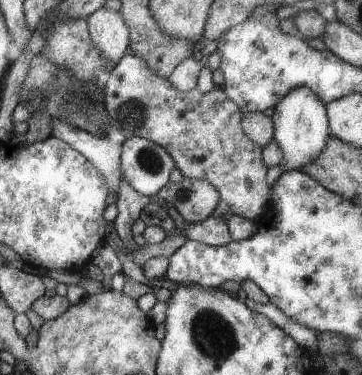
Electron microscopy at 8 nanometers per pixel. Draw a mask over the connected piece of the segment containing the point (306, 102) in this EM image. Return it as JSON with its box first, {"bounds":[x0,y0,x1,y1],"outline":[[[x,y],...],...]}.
{"bounds":[270,87,332,172],"outline":[[[296,87],[289,95],[286,95],[275,107],[270,122],[273,126],[273,139],[282,153],[279,165],[284,172],[302,170],[302,167],[316,161],[332,134],[329,129],[326,101],[310,87]]]}

